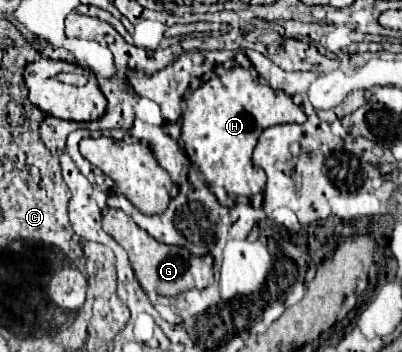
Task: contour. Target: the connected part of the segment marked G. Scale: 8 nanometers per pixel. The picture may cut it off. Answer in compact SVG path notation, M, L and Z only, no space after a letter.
M106 209L102 217L102 229L112 235L128 253L134 275L144 291L156 291L166 297L174 297L186 289L194 287L194 277L190 273L190 253L184 247L162 245L154 237L150 237L144 229L140 229L132 217L128 217L120 209Z

